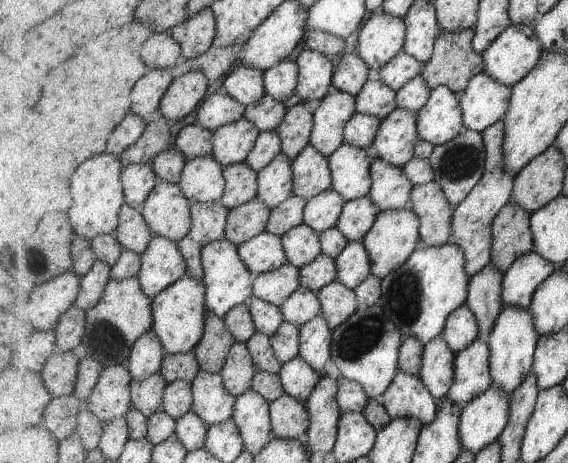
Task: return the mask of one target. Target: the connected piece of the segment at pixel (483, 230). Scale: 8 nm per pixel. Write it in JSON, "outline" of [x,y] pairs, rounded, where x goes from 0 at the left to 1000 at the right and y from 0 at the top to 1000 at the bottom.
{"outline":[[[882,257],[868,272],[849,285],[856,324],[856,365],[852,367],[852,382],[843,391],[843,397],[831,410],[822,428],[810,443],[803,445],[803,458],[798,469],[796,484],[796,514],[798,525],[805,525],[817,542],[820,553],[820,585],[833,596],[845,590],[861,568],[866,566],[866,527],[870,521],[866,488],[868,477],[873,475],[875,464],[903,432],[903,408],[908,380],[900,376],[891,365],[887,352],[887,307],[891,300],[891,263]]]}

